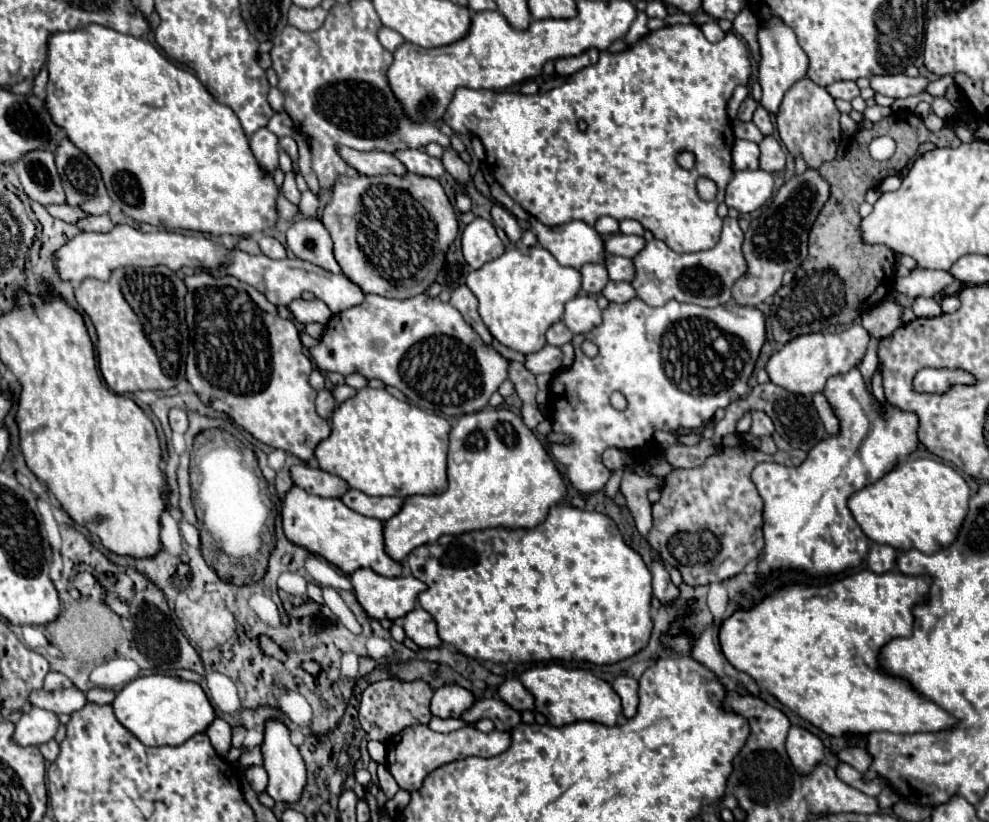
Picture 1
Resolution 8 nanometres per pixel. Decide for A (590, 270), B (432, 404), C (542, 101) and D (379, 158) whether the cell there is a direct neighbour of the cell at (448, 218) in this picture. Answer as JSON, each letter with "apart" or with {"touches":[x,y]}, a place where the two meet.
{"A":"apart","B":{"touches":[393,297]},"C":"apart","D":{"touches":[382,174]}}

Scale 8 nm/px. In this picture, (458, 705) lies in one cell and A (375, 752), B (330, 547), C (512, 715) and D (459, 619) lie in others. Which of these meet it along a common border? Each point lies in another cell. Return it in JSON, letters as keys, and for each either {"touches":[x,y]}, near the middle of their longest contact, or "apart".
{"A":"apart","B":"apart","C":{"touches":[468,708]},"D":"apart"}

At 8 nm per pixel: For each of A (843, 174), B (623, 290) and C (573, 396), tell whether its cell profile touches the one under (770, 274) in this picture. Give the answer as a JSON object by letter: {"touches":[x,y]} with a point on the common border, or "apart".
{"A":{"touches":[815,217]},"B":"apart","C":{"touches":[743,305]}}

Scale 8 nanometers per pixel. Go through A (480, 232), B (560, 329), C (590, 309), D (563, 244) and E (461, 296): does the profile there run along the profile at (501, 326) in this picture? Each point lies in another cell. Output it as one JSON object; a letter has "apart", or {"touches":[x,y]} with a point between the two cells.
{"A":{"touches":[488,262]},"B":{"touches":[548,328]},"C":{"touches":[566,302]},"D":{"touches":[551,252]},"E":{"touches":[478,312]}}

